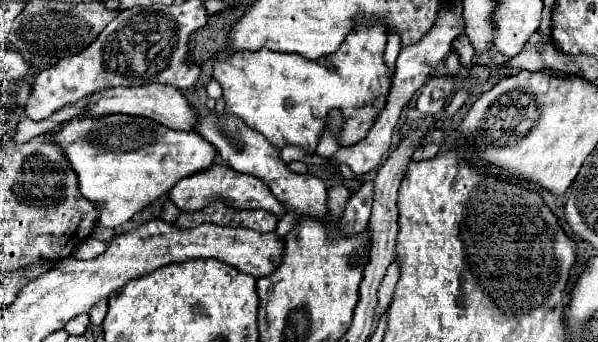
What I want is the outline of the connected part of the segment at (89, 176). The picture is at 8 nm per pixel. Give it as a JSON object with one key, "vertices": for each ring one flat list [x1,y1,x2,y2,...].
{"vertices":[[82,114,60,124,50,140,62,148,78,178,80,194,98,206,98,228,122,226,144,206,170,192,180,178,208,168,216,156,216,148,198,132,168,130,154,120,128,114,100,118]]}

